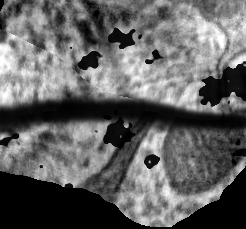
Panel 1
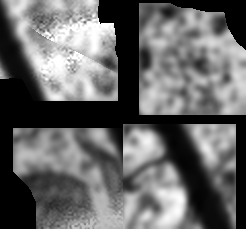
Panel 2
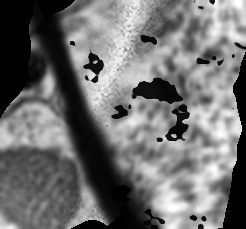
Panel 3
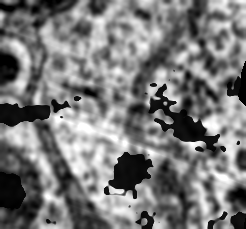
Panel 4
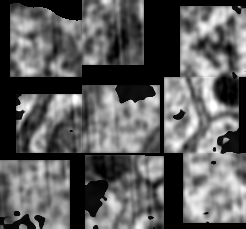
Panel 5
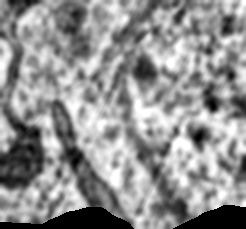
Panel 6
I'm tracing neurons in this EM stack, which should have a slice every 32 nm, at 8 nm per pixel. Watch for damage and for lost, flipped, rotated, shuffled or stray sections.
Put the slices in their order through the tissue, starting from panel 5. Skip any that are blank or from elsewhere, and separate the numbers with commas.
5, 4, 3, 1, 6, 2

